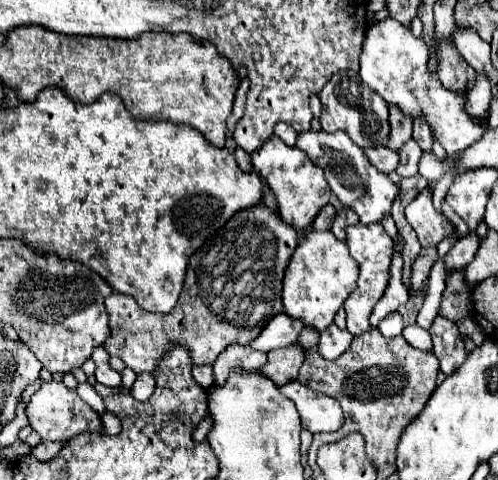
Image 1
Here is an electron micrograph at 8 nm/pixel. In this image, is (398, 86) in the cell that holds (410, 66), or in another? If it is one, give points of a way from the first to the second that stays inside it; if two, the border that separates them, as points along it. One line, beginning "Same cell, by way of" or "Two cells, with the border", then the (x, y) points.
Same cell, by way of (400, 76)

